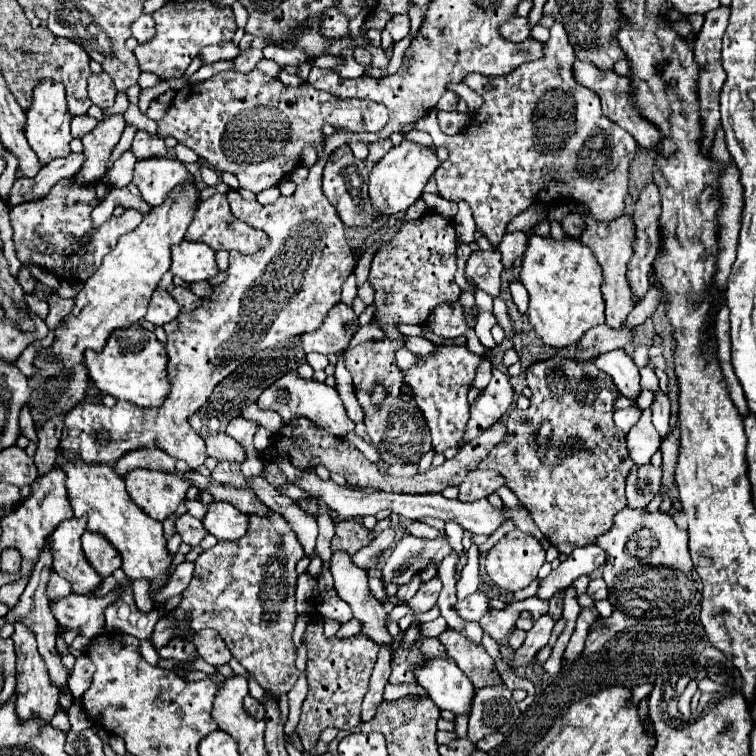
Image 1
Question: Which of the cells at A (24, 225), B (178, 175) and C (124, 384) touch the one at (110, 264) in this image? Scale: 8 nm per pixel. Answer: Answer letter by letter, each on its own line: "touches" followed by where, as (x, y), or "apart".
A: touches (116, 244)
B: touches (171, 191)
C: touches (102, 348)

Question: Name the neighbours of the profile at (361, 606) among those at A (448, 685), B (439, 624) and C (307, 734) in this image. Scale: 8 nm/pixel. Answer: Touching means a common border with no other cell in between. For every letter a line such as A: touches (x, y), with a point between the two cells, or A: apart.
A: apart
B: apart
C: touches (370, 639)

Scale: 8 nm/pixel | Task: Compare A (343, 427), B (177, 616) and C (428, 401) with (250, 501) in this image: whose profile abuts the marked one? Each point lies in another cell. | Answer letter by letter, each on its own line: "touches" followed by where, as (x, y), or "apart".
A: apart
B: touches (260, 515)
C: apart

